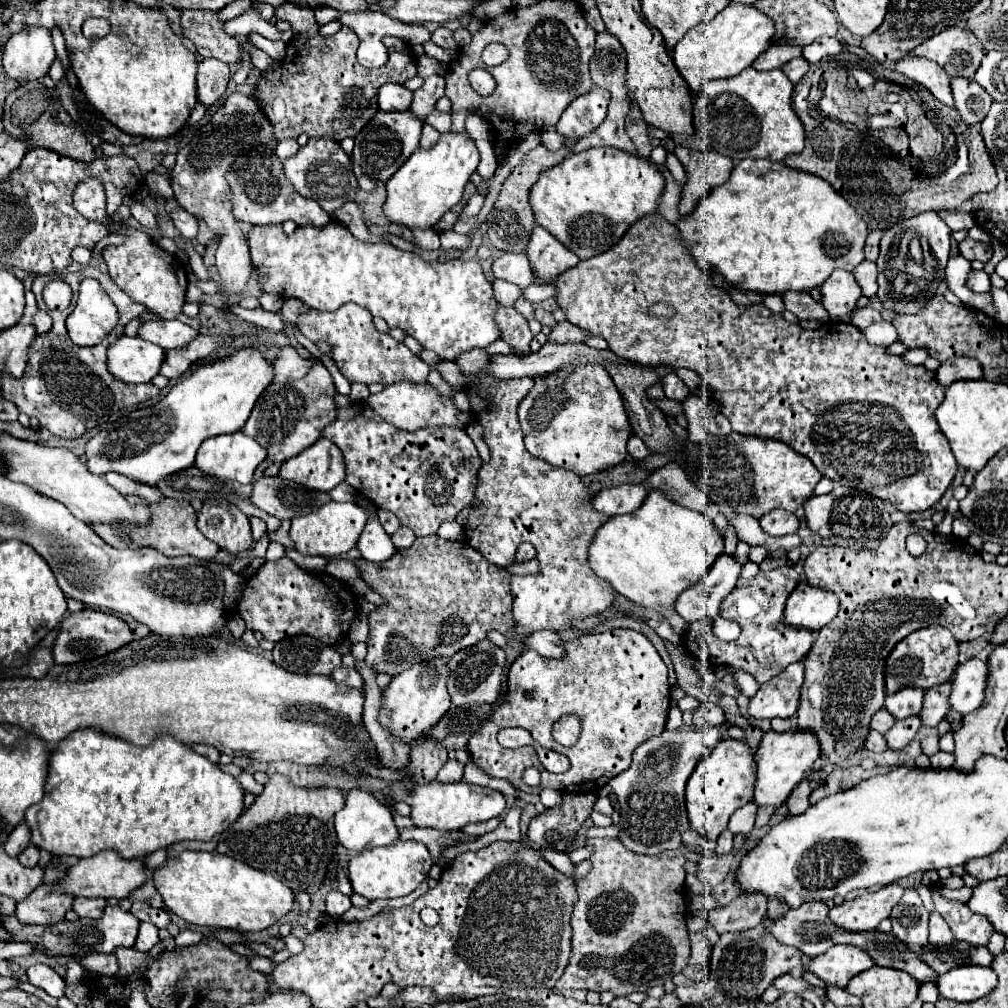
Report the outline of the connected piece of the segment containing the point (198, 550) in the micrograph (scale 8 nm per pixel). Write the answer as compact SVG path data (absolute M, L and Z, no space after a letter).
M128 495L126 497L132 505L134 503L146 503L150 507L150 523L148 525L138 525L130 521L116 521L116 523L92 523L90 527L94 533L106 541L108 545L116 549L142 549L142 547L152 547L160 551L166 557L178 557L178 555L192 555L198 559L214 559L214 555L220 551L216 543L208 541L198 529L196 529L196 511L188 501L176 501L176 499L160 499L156 503L148 503L146 499L138 495Z

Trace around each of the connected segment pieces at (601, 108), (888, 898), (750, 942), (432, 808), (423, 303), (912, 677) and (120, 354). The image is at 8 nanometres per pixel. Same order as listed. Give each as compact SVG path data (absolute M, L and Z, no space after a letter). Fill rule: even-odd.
M594 85L590 93L574 99L574 103L566 107L556 125L556 131L566 139L580 139L588 135L606 119L608 101L610 93Z
M890 883L878 891L870 891L862 897L856 897L854 901L844 901L842 905L836 905L834 909L830 909L830 919L834 923L838 923L838 927L844 927L848 931L870 931L870 929L876 929L880 925L882 919L888 919L890 917L890 911L892 907L900 901L904 893L904 887L900 887L898 883Z
M758 925L744 933L724 933L712 951L712 973L708 979L691 986L676 986L676 995L684 1005L720 1005L720 1003L750 1003L756 1001L776 977L802 967L802 953L796 947L780 943L766 927Z
M404 777L400 781L396 781L396 787L392 789L392 799L394 801L404 801L410 803L412 813L410 819L416 827L430 827L430 829L440 829L440 831L458 831L468 823L480 823L498 817L504 807L504 795L488 789L488 787L480 787L480 785L470 785L470 783L426 783L426 785L418 785L412 779Z
M330 221L324 227L296 227L292 235L286 235L282 225L258 227L254 225L248 233L248 243L252 247L252 263L258 269L258 281L264 293L280 295L282 299L296 297L304 301L310 309L318 311L336 311L344 303L356 303L372 311L374 317L382 317L390 327L402 329L406 335L412 335L424 349L436 351L442 359L454 361L458 355L472 351L476 347L484 349L500 337L498 323L494 319L498 303L492 293L492 283L486 281L478 261L456 261L456 269L446 263L424 261L418 253L406 253L388 243L364 243L356 239L350 229L338 221ZM390 257L398 257L390 267ZM456 311L456 323L448 323Z
M926 627L904 637L886 657L884 665L884 691L892 695L904 687L920 687L930 689L932 685L940 685L950 681L954 669L958 665L958 641L944 627Z
M122 335L108 347L108 371L124 383L150 383L160 371L164 353L150 341Z

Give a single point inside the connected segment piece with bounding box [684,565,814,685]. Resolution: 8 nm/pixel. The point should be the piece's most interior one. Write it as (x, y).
(767, 644)

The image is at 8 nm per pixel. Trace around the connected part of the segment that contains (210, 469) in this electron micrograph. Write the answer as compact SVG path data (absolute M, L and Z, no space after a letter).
M242 431L218 435L202 441L196 453L196 467L218 479L252 483L256 467L264 461L266 451Z

